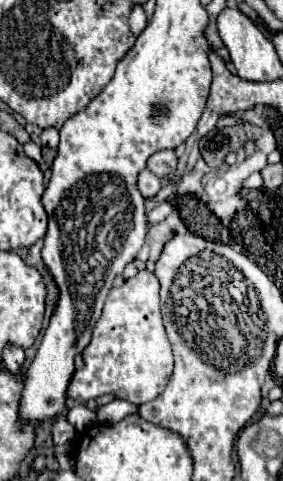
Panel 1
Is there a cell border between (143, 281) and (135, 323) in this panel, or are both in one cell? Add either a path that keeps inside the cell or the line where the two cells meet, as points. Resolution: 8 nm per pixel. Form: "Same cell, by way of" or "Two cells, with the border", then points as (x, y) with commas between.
Same cell, by way of (130, 302)

